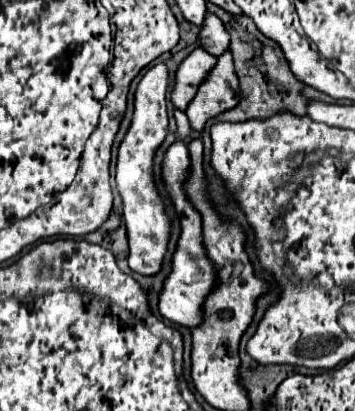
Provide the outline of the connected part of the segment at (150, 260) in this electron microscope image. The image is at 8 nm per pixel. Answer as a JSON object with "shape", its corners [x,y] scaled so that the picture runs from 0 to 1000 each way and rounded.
{"shape":[[[442,153],[425,163],[380,217],[380,265],[363,319],[352,324],[335,363],[330,363],[330,416],[324,445],[330,465],[346,484],[346,533],[358,547],[363,582],[363,650],[392,669],[437,669],[448,659],[454,630],[470,611],[476,582],[476,528],[465,523],[459,489],[431,450],[431,411],[425,387],[431,367],[454,353],[470,324],[470,163],[465,153]]]}

